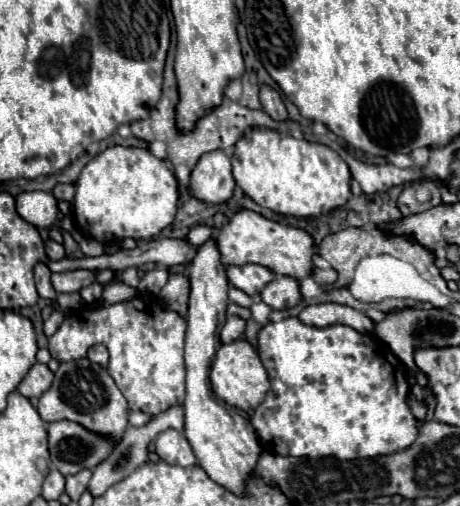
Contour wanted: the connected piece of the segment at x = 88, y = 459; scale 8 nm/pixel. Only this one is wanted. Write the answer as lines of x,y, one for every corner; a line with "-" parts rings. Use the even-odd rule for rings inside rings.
60,420
48,424
48,448
52,464
64,474
76,474
82,468
94,468
108,458
114,444
88,432
76,422

